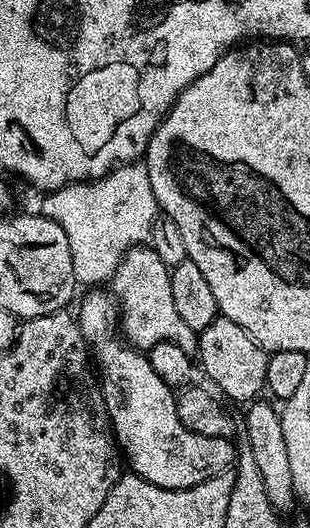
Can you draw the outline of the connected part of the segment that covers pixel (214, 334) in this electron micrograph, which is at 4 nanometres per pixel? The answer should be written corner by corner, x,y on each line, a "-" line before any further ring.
220,316
213,320
213,324
209,324
209,328
198,331
198,335
198,369
207,373
208,380
206,381
224,399
232,398
235,402
247,404
264,393
267,384
265,368
269,354
262,346
255,343
253,336
249,336
249,332
241,328
241,324
233,324
233,320

